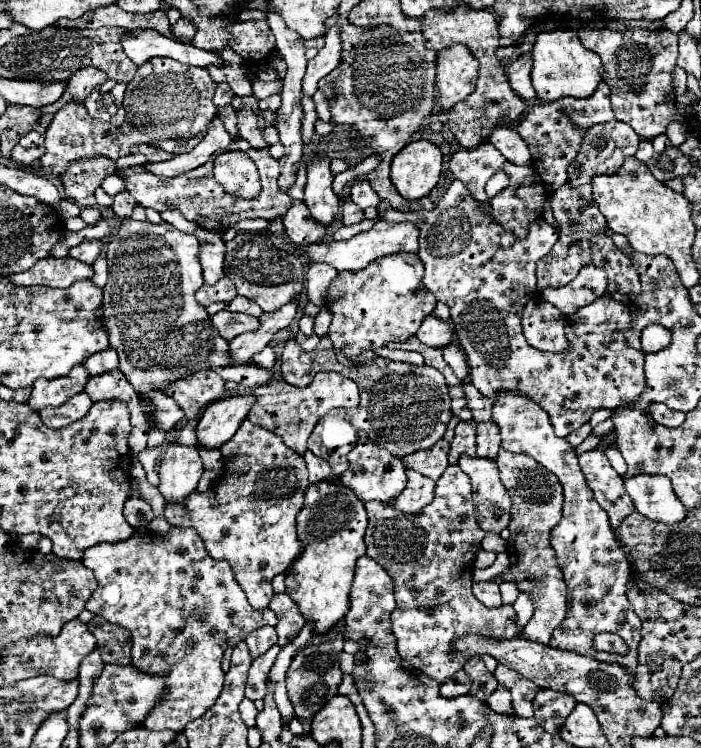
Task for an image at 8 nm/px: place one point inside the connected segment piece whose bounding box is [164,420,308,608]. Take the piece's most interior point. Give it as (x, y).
(248, 517)

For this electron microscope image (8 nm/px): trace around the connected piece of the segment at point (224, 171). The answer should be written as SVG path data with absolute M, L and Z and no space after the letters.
M242 150L218 154L214 158L214 178L230 196L256 198L262 190L256 164Z

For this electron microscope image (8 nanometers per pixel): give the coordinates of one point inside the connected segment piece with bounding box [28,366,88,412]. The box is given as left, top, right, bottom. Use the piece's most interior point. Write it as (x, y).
(54, 392)

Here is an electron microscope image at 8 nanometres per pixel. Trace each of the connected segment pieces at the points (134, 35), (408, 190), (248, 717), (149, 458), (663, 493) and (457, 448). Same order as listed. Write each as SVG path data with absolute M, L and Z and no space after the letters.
M130 30L130 38L122 38L122 46L124 46L126 56L138 66L154 56L174 58L182 64L202 66L202 68L210 64L220 66L220 68L224 66L218 54L200 50L192 44L182 44L174 38L166 38L154 30Z
M428 140L406 144L392 160L390 180L406 200L420 200L432 192L442 172L442 152Z
M244 698L242 704L240 704L240 716L242 716L242 720L244 720L248 726L254 726L254 724L256 724L256 714L258 714L258 710L256 710L254 702L252 702L250 698Z
M152 448L152 450L144 450L142 454L138 454L138 460L140 460L140 464L144 466L144 470L146 470L146 478L148 478L148 482L150 484L158 484L158 474L156 474L156 460L158 460L158 456L160 456L160 448Z
M638 474L626 480L626 492L636 510L650 520L676 524L684 518L684 506L674 494L668 478Z
M458 422L454 430L454 440L450 444L450 454L448 460L450 464L456 464L460 454L476 454L476 424L474 422Z

